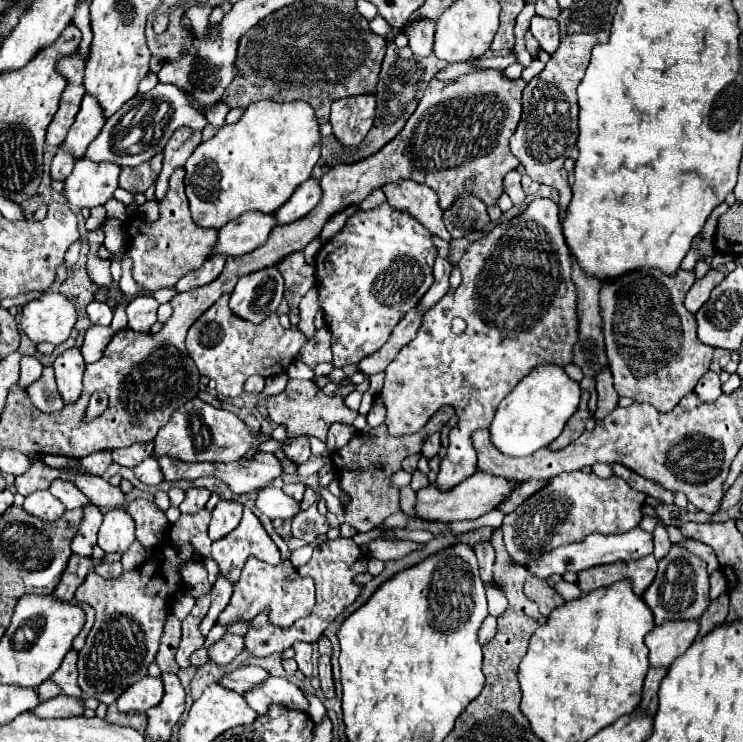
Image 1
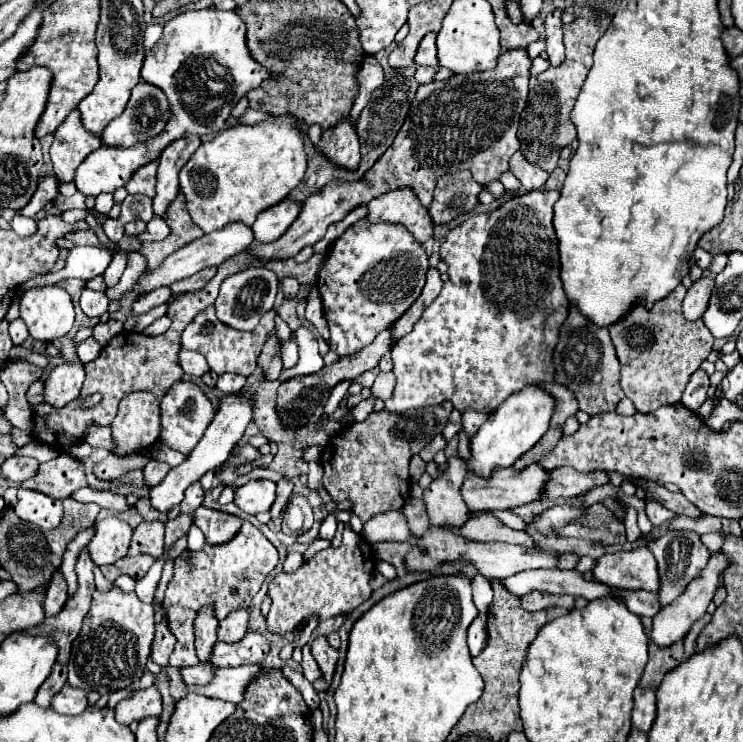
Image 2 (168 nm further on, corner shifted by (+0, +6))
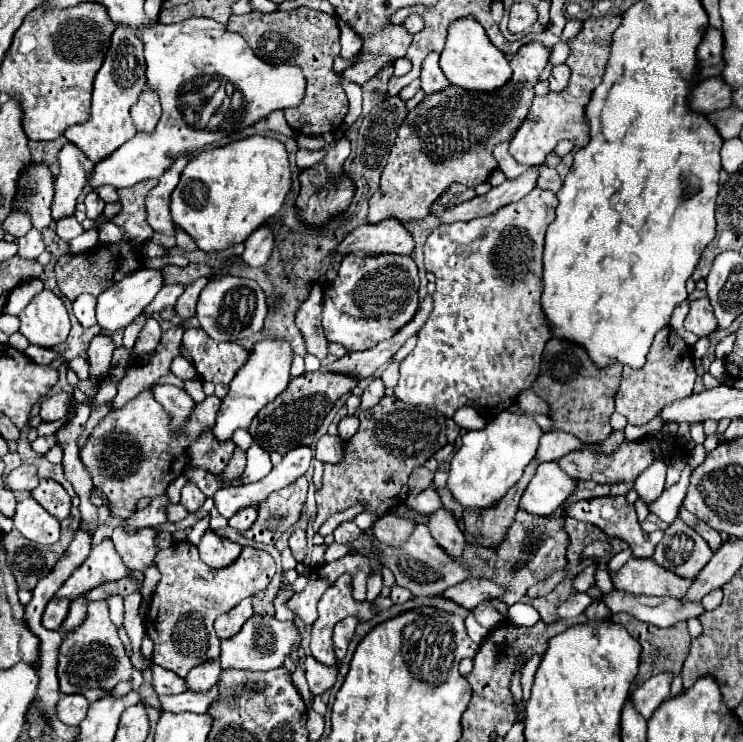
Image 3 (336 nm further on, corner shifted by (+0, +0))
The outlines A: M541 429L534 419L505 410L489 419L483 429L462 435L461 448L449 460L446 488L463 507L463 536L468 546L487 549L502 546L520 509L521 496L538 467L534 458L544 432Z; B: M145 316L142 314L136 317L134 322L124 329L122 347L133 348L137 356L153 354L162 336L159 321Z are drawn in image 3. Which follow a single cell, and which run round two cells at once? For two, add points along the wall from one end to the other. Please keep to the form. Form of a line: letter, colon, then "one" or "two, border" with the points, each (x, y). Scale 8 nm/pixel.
A: two, border (533, 460), (525, 468), (521, 478), (494, 507), (480, 512), (470, 509), (464, 510)
B: two, border (146, 318), (138, 333), (133, 347)

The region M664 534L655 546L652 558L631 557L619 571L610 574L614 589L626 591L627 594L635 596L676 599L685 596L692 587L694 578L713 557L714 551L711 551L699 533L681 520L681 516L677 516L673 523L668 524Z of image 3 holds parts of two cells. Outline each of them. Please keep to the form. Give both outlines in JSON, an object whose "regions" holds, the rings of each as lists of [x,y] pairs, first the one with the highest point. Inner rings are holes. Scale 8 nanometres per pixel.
{"regions":[[[[677,516],[673,523],[668,524],[664,534],[655,546],[652,559],[681,577],[697,577],[713,557],[714,551],[711,551],[699,533],[681,520],[681,516]]],[[[631,557],[619,571],[610,574],[614,589],[626,591],[627,594],[649,597],[671,597],[682,598],[689,591],[694,583],[694,579],[681,577],[673,571],[668,571],[666,567],[661,567],[652,558]]]]}

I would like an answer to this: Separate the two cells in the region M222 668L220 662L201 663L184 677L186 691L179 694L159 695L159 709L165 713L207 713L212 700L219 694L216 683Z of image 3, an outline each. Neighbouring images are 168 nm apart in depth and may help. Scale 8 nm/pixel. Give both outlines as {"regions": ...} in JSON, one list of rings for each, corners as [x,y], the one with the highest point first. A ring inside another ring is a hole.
{"regions":[[[[218,660],[201,663],[184,677],[186,690],[196,694],[206,694],[206,691],[210,691],[219,681],[221,670]]],[[[214,685],[206,694],[196,694],[186,690],[184,693],[159,695],[159,709],[165,713],[179,714],[183,712],[207,713],[212,700],[216,699],[219,690]]]]}

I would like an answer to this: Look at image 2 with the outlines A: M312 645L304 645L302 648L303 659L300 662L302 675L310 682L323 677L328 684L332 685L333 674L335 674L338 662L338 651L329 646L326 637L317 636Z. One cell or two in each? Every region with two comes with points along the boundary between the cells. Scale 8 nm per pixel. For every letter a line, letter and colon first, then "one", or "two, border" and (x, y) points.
A: two, border (310, 646), (310, 652), (322, 676)

